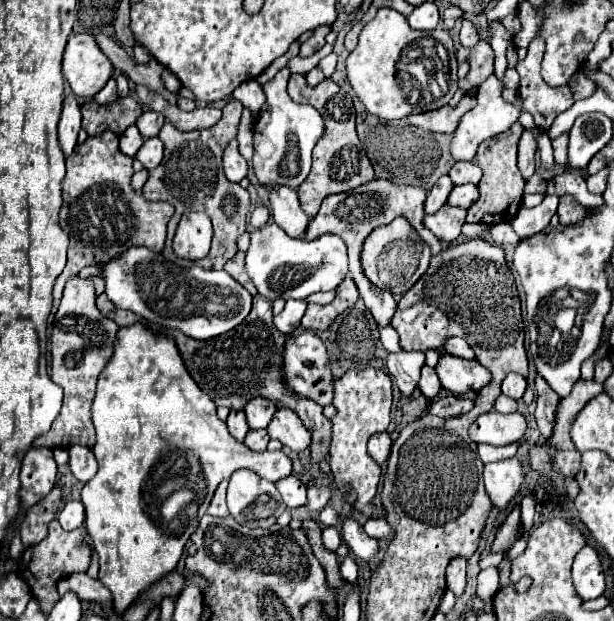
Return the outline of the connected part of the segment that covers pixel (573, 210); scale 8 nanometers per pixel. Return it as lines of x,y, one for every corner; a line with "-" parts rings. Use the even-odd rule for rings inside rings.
563,195
559,199
558,217
560,217
560,225
568,227
574,223
582,223
588,217
588,209
578,204
571,195

